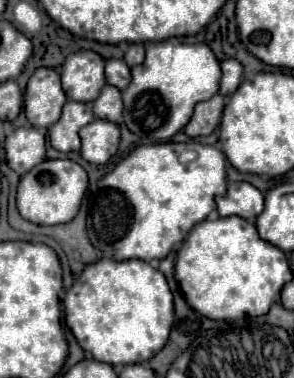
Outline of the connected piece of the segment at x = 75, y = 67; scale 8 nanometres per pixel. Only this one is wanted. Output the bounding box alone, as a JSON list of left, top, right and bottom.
[61,51,105,101]

